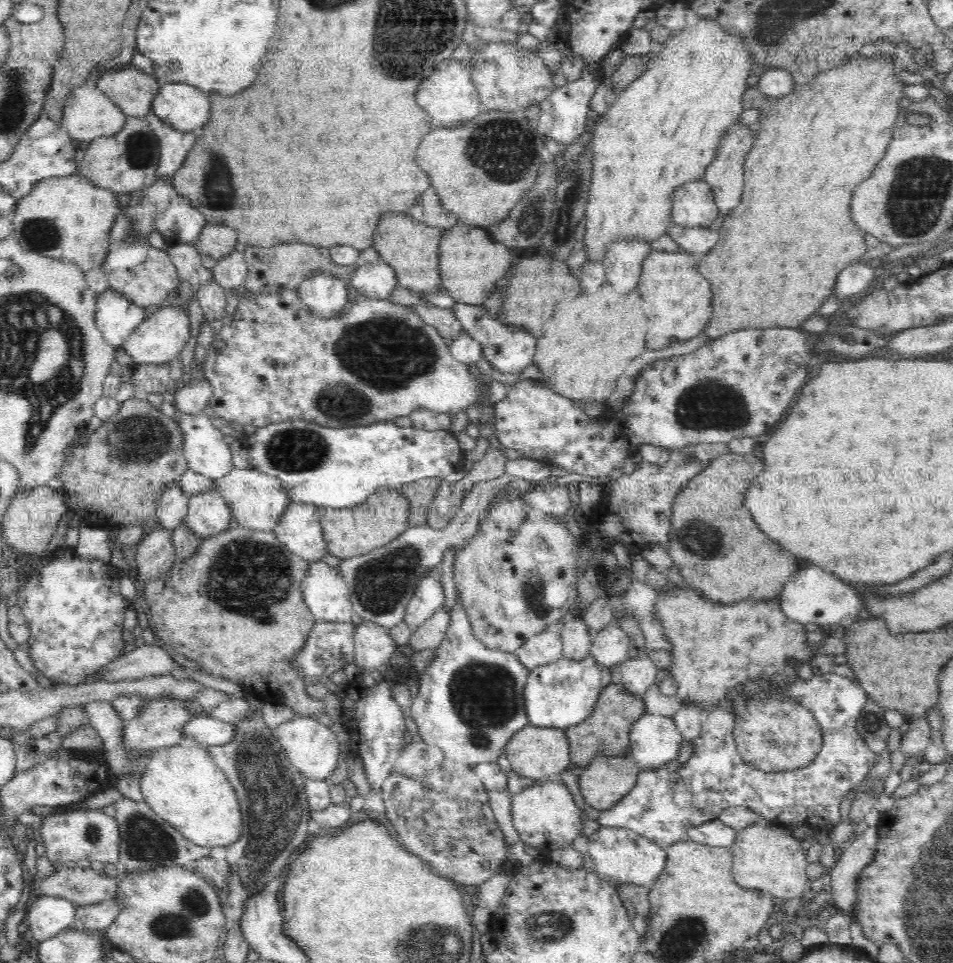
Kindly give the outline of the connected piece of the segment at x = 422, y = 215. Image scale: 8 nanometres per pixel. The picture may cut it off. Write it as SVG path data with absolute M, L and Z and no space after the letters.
M428 188L415 202L407 212L417 223L444 230L459 223L459 218L440 204L434 188Z

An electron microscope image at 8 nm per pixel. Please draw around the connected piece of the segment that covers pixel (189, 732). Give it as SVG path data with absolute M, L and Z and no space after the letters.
M206 714L198 715L188 720L181 728L183 736L202 747L224 745L232 740L235 733L235 723L216 720Z

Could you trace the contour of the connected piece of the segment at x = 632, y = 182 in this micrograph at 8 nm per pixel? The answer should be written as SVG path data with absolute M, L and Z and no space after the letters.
M700 17L699 23L695 25L686 24L682 30L673 33L663 42L660 52L650 52L648 56L647 72L640 74L626 90L619 94L612 106L601 116L593 131L590 142L592 182L590 182L590 196L588 196L585 208L584 221L586 228L583 239L588 262L600 262L606 256L606 248L616 240L638 238L651 243L668 233L668 228L670 228L672 222L673 193L680 186L685 185L686 182L703 178L706 167L714 160L721 138L728 129L734 128L736 122L741 121L741 114L744 110L742 108L742 94L747 90L746 81L751 76L752 69L755 68L754 55L752 55L752 51L746 49L743 40L739 36L732 36L724 32L724 29L715 20L707 17Z

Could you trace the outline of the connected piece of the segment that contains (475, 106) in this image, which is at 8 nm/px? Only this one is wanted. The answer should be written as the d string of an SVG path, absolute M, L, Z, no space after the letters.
M450 59L442 62L438 70L434 70L434 74L430 74L430 78L418 86L416 100L432 116L432 128L438 126L450 128L466 124L468 120L477 118L481 114L479 95L472 83L471 66L466 61Z

